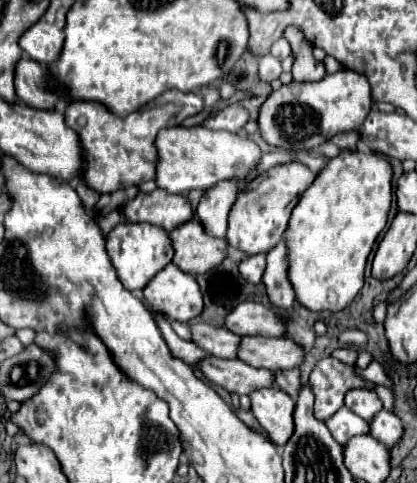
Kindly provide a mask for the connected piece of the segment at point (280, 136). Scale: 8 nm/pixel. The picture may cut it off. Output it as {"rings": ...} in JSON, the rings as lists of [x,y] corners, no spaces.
{"rings":[[[338,71],[316,83],[288,83],[272,91],[258,113],[258,129],[268,145],[284,151],[312,151],[340,131],[360,129],[372,107],[368,79],[356,71]]]}

